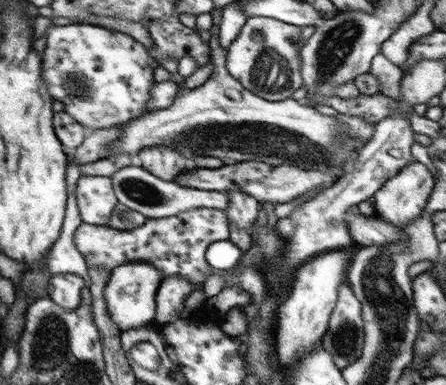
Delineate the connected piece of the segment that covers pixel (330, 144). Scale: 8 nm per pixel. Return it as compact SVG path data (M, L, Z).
M213 25L210 29L211 60L215 66L210 78L193 89L179 90L176 98L168 108L146 113L124 124L122 130L115 138L106 157L116 154L131 154L135 158L141 150L150 146L167 146L179 152L189 163L196 156L214 156L220 158L225 164L244 161L260 161L269 165L278 166L284 163L299 166L303 169L329 169L331 166L351 167L357 156L356 150L360 148L359 142L352 140L347 133L348 127L338 123L333 116L322 115L316 109L299 104L295 99L288 98L278 102L270 102L246 90L240 81L237 81L226 68L227 49L219 43L219 26Z

